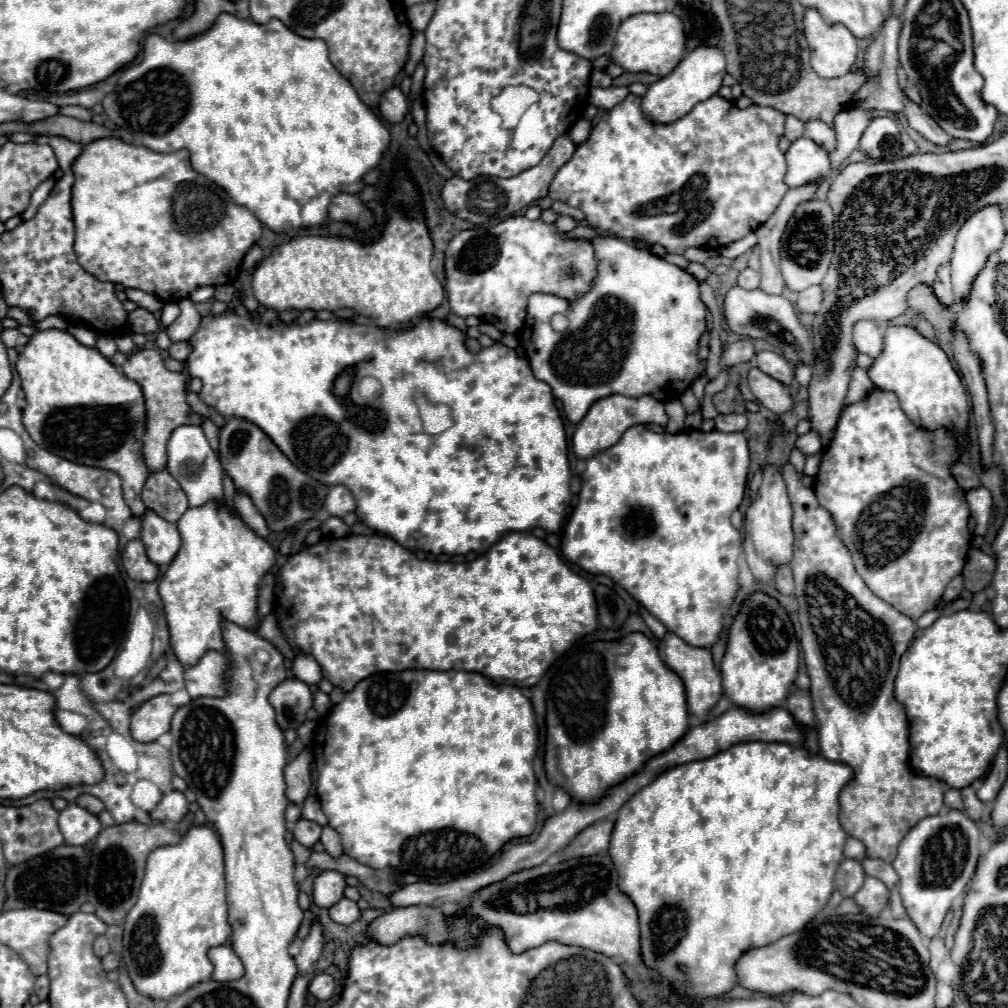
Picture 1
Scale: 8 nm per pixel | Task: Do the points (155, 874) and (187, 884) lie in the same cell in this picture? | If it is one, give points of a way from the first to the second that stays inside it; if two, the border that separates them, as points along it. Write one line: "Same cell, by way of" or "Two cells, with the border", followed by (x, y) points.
Same cell, by way of (171, 874)

